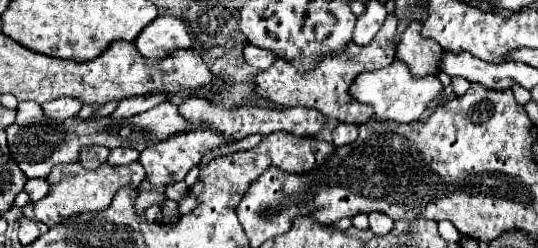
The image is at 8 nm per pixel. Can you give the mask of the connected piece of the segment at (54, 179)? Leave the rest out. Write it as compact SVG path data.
M132 162L128 166L98 166L96 170L84 170L80 164L60 164L54 166L50 176L46 178L50 184L50 192L34 202L34 216L38 222L46 224L46 226L56 226L60 222L66 222L70 216L82 214L82 212L96 212L96 210L104 210L110 206L112 198L116 196L116 192L124 186L130 186L132 190L138 190L142 180L146 178L144 168L140 166L140 162Z

